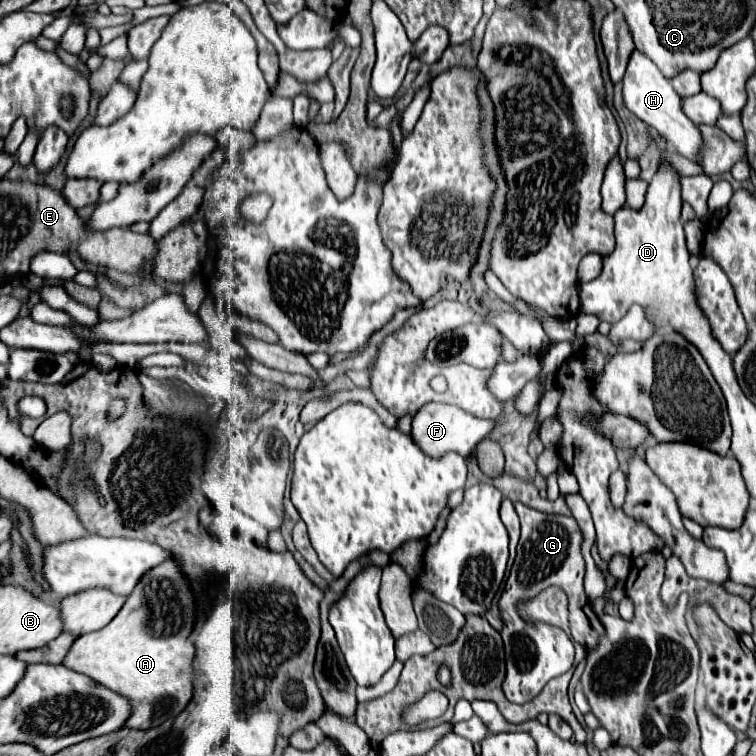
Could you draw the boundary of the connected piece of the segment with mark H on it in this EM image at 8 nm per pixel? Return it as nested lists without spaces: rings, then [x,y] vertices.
[[[634,49],[630,55],[630,61],[628,61],[622,85],[624,85],[622,91],[624,91],[626,107],[646,125],[660,131],[660,135],[664,135],[680,155],[696,161],[698,153],[702,151],[700,133],[698,133],[696,125],[682,113],[682,97],[678,97],[678,93],[674,93],[670,81],[656,69],[654,61],[648,59],[644,53],[640,53],[638,49]]]

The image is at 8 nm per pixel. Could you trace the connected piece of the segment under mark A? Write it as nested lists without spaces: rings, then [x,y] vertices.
[[[164,561],[142,575],[118,615],[106,627],[80,635],[74,641],[62,665],[124,695],[132,705],[132,715],[124,727],[150,729],[176,717],[192,699],[192,659],[196,653],[188,639],[192,625],[192,591],[178,565]]]

